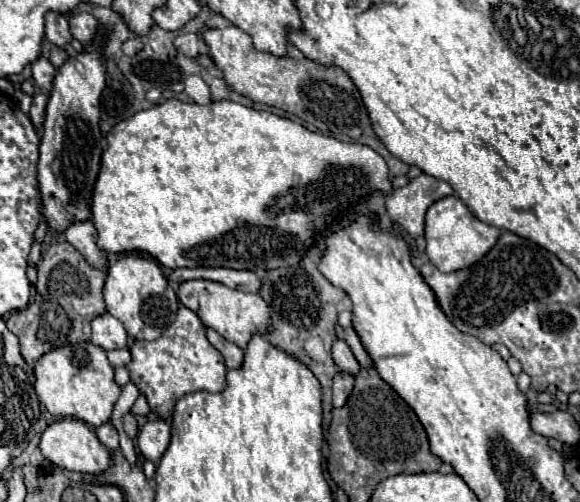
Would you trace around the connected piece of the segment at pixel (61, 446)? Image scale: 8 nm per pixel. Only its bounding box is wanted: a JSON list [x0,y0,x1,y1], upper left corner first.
[40,418,112,474]

